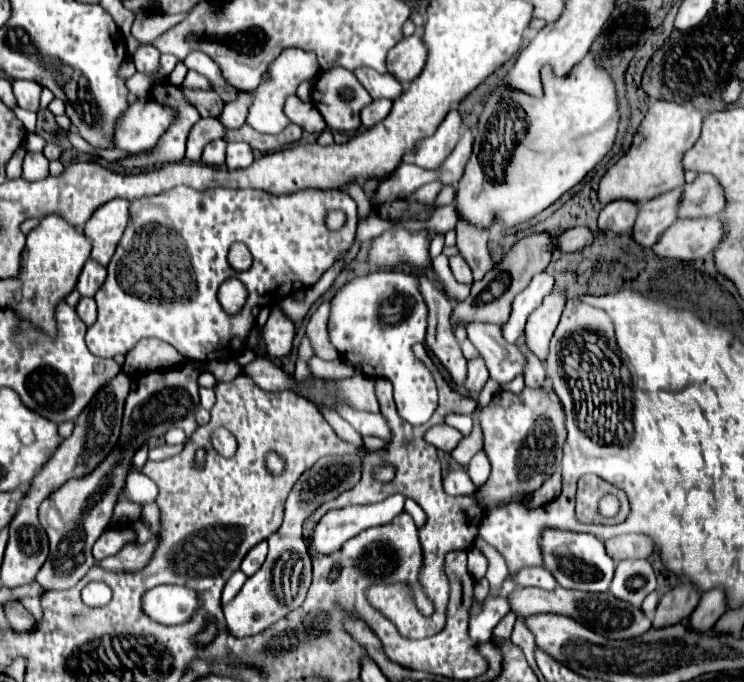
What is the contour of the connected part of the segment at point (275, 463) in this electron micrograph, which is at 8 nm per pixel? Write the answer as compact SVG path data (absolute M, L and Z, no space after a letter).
M267 454L267 470L273 474L273 476L279 476L285 468L283 464L285 460L279 456L279 454Z

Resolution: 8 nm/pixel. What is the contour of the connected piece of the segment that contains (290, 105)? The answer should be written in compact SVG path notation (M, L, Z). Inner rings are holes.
M289 96L289 100L285 102L285 114L293 124L313 134L321 134L327 128L319 110L313 104L301 102L297 96Z

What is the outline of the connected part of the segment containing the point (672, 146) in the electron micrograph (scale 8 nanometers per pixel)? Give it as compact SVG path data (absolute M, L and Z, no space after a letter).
M655 100L649 106L645 120L641 122L637 134L633 136L633 144L629 152L619 158L599 184L599 200L601 204L609 204L611 200L627 198L627 200L649 200L659 196L661 192L669 192L673 188L685 186L685 168L683 154L697 142L701 134L705 114L699 108L687 108L667 100Z

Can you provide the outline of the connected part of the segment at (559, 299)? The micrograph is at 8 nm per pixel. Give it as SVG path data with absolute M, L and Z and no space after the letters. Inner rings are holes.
M553 288L543 298L541 306L527 318L527 328L525 328L527 346L541 360L545 360L545 356L547 356L547 346L549 346L549 340L551 340L557 324L559 324L559 316L563 312L563 306L565 306L563 288L561 290Z

